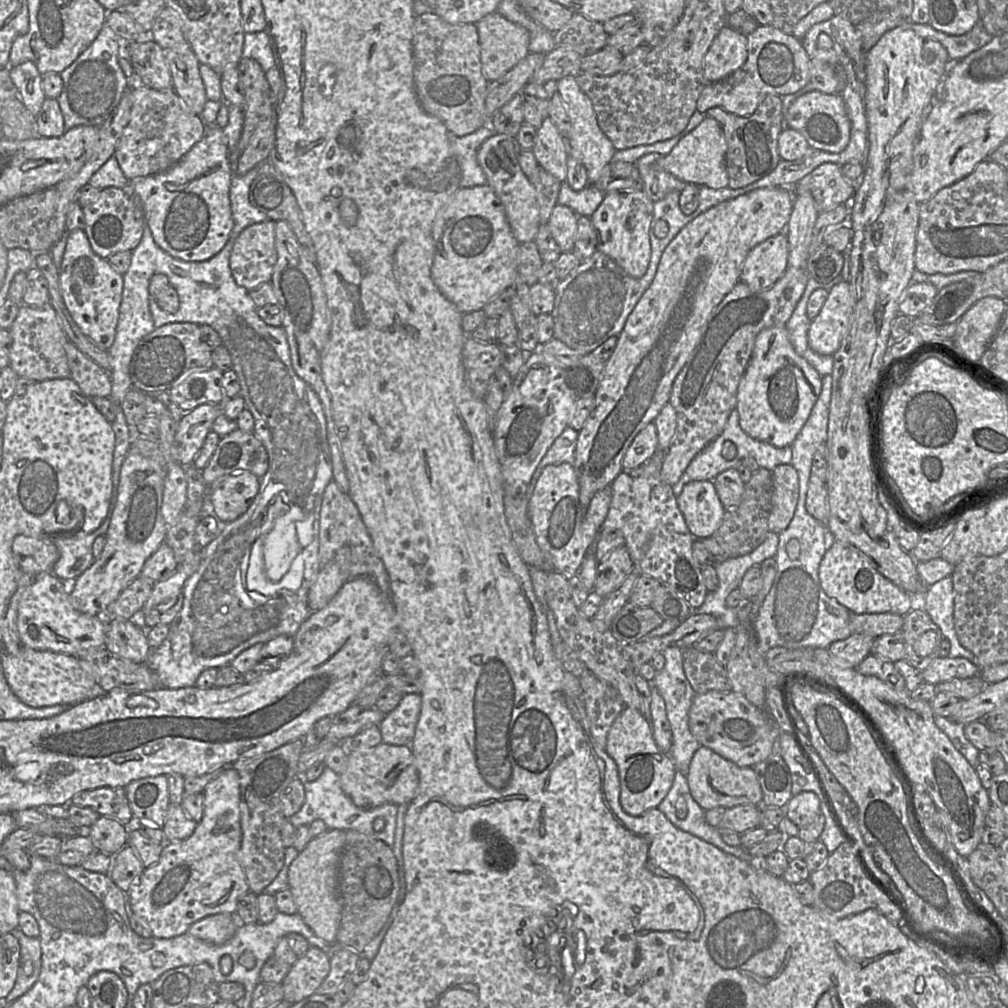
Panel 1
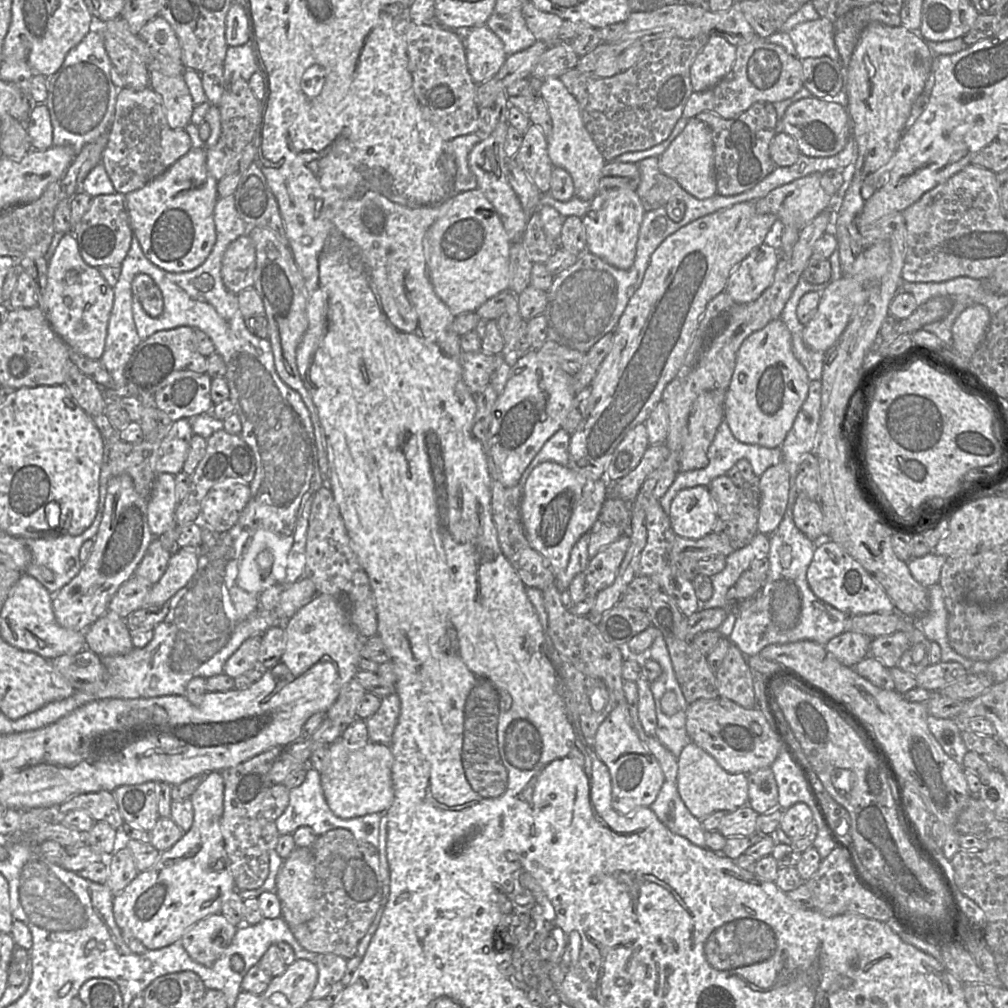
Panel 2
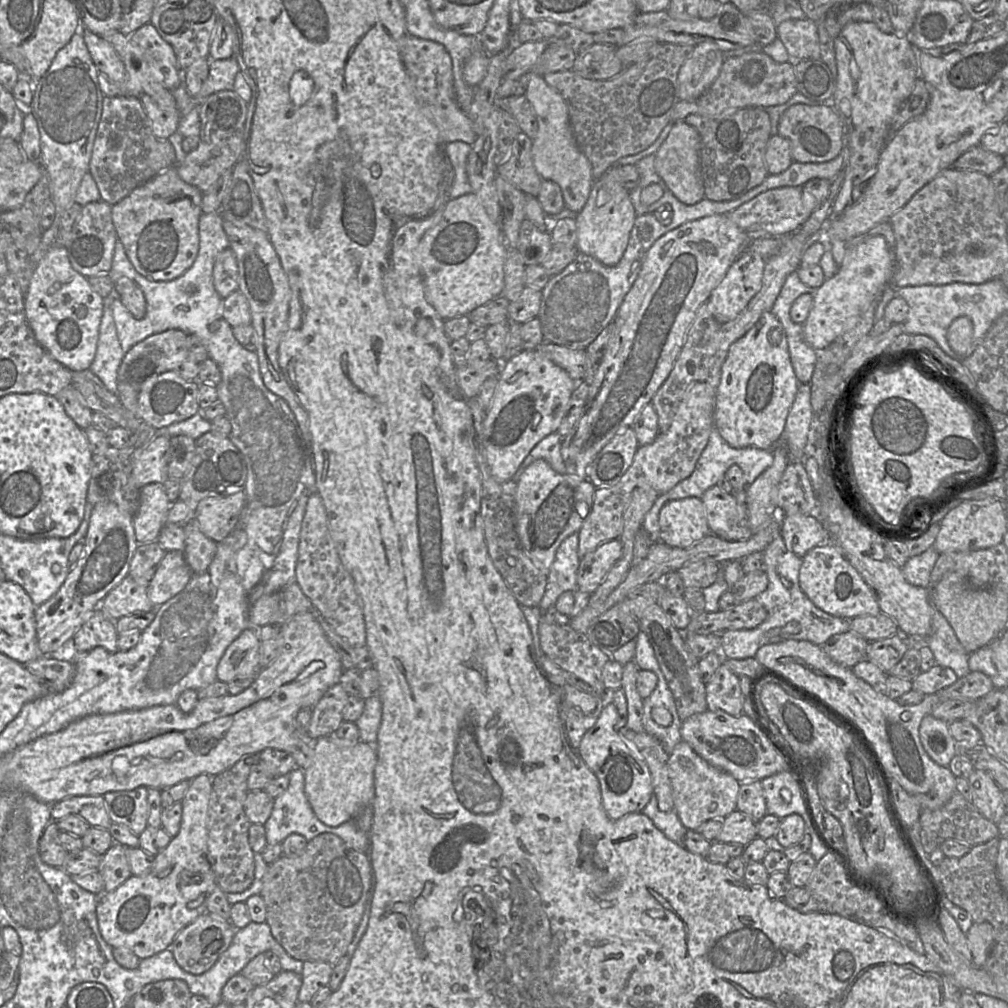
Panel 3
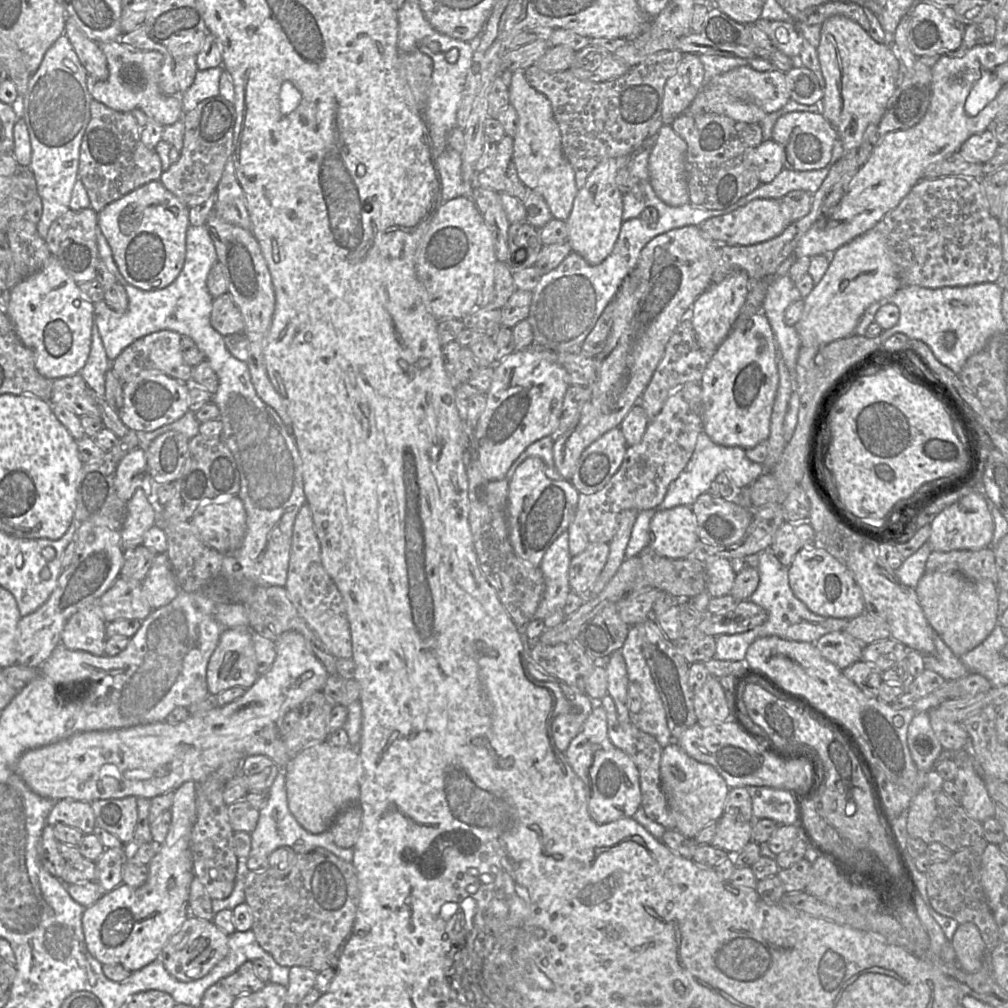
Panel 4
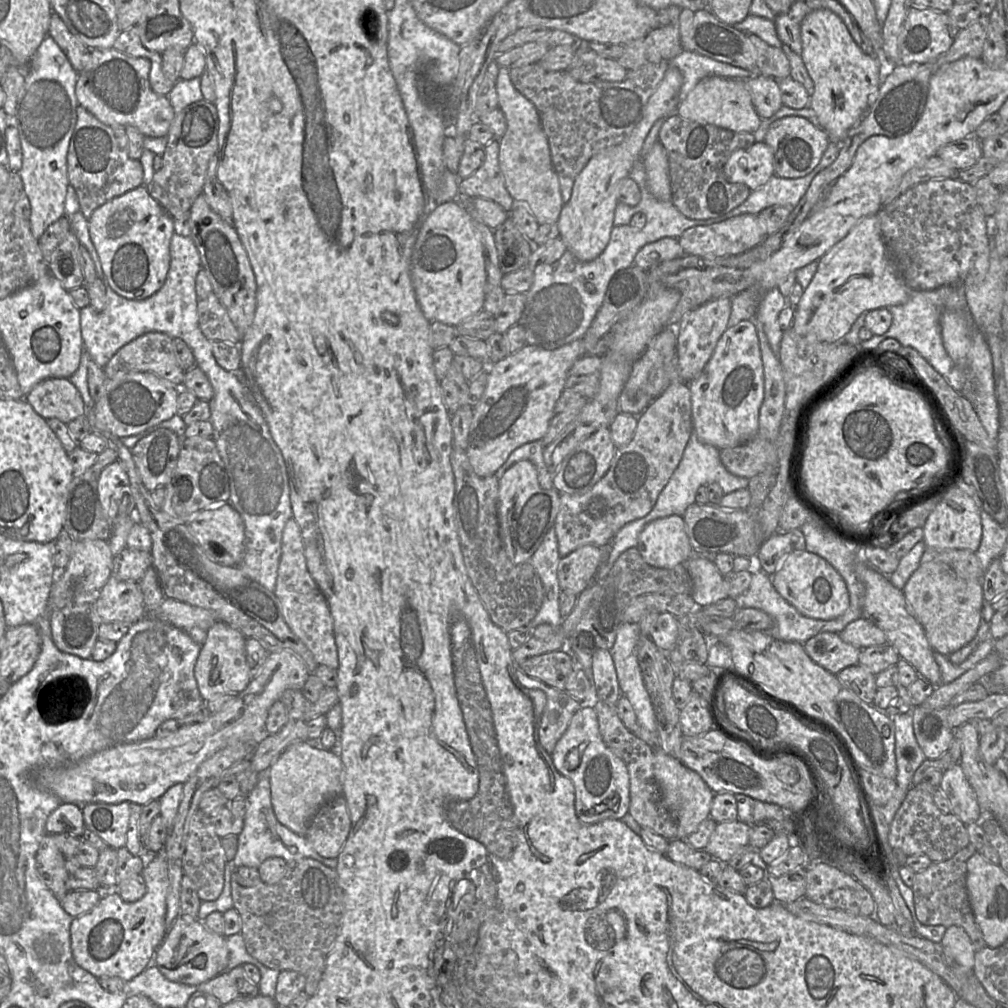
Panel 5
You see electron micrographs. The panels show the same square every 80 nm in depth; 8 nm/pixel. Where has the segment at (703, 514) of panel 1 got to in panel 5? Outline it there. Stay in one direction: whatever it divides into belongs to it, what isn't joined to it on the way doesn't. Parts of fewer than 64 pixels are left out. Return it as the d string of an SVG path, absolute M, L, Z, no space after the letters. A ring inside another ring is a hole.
M672 515L648 523L636 546L649 565L672 568L684 564L691 553L691 545L682 516Z

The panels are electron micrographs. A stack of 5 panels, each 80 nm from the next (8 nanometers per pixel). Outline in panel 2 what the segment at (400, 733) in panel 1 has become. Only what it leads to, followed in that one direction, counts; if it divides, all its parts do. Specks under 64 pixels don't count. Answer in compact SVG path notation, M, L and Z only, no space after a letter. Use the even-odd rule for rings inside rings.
M397 694L381 698L378 710L366 719L369 741L389 745L400 713L400 699Z

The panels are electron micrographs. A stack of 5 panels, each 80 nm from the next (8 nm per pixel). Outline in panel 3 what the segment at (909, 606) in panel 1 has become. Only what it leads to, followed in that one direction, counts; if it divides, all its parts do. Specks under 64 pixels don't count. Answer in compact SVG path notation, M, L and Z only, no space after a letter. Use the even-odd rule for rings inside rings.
M834 544L815 546L802 556L799 586L816 607L833 616L853 619L881 613L875 592Z

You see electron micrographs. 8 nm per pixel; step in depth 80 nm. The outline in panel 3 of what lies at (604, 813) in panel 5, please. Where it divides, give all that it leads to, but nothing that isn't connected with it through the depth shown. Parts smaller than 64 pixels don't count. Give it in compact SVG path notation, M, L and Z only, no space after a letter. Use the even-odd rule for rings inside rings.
M607 704L596 723L583 735L577 748L579 757L597 778L602 807L613 820L641 812L653 795L649 767L635 745L620 735L619 722L620 714L616 706Z

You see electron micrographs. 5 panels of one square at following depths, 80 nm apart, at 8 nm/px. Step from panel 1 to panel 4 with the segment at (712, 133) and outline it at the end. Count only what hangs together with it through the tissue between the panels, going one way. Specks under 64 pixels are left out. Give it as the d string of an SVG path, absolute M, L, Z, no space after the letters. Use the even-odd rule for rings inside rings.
M666 124L660 127L656 141L649 152L650 185L659 199L674 207L689 203L685 164L686 150L686 142L674 132L670 124Z

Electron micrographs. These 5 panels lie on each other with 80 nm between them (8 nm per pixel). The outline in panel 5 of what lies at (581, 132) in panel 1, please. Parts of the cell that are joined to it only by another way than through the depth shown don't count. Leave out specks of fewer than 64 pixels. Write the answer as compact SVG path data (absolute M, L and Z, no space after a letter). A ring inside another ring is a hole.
M499 67L496 78L498 108L504 113L507 128L499 142L499 166L507 191L516 203L527 206L538 223L557 223L564 201L559 178L553 167L549 143L534 104L512 84L509 69Z

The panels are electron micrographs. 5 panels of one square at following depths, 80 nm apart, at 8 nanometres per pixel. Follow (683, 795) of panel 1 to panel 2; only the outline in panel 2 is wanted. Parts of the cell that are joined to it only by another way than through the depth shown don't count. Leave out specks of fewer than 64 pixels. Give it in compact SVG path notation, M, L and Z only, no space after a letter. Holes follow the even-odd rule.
M677 781L663 783L649 808L672 833L683 836L696 846L705 847L706 831L701 820L693 816L681 800Z

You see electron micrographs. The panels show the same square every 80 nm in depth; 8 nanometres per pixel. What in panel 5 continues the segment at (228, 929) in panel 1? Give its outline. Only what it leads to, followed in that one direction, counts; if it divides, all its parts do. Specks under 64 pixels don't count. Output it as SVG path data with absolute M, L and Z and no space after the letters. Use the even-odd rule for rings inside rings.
M179 915L155 952L153 962L170 981L199 986L225 971L229 949L224 935L210 931L203 921L188 915Z

